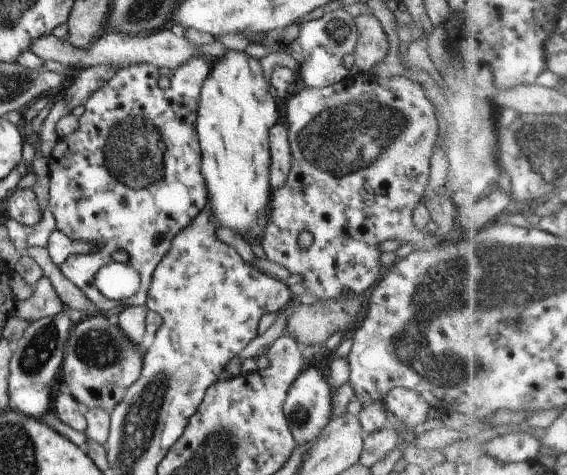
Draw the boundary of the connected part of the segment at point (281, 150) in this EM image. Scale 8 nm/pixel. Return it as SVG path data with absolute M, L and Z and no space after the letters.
M279 122L275 124L268 133L268 148L270 151L270 189L280 188L287 179L291 156L287 141L287 130Z

